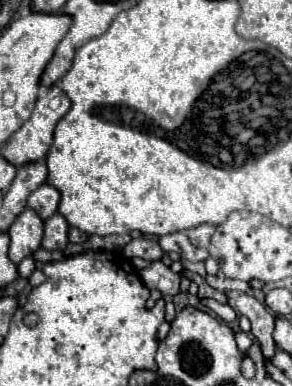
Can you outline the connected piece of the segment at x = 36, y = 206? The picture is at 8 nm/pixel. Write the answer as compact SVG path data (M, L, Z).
M42 184L38 190L34 190L28 198L28 206L42 218L42 220L48 220L56 210L58 210L58 204L60 204L60 192L50 186L50 184Z

